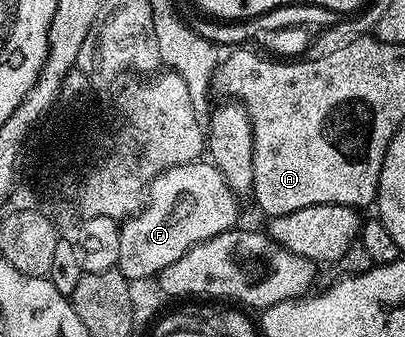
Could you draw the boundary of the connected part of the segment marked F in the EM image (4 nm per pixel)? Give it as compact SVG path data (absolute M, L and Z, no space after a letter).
M204 159L161 172L149 185L141 211L120 225L122 275L129 281L156 277L171 262L183 258L187 250L199 246L199 242L230 231L238 223L237 204L238 197L233 195L221 171Z

